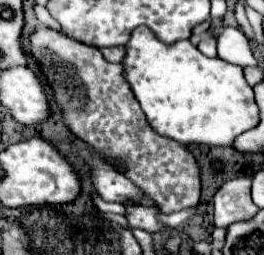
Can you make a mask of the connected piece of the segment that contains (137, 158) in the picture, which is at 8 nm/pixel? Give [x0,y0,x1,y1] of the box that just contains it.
[28,27,200,233]

